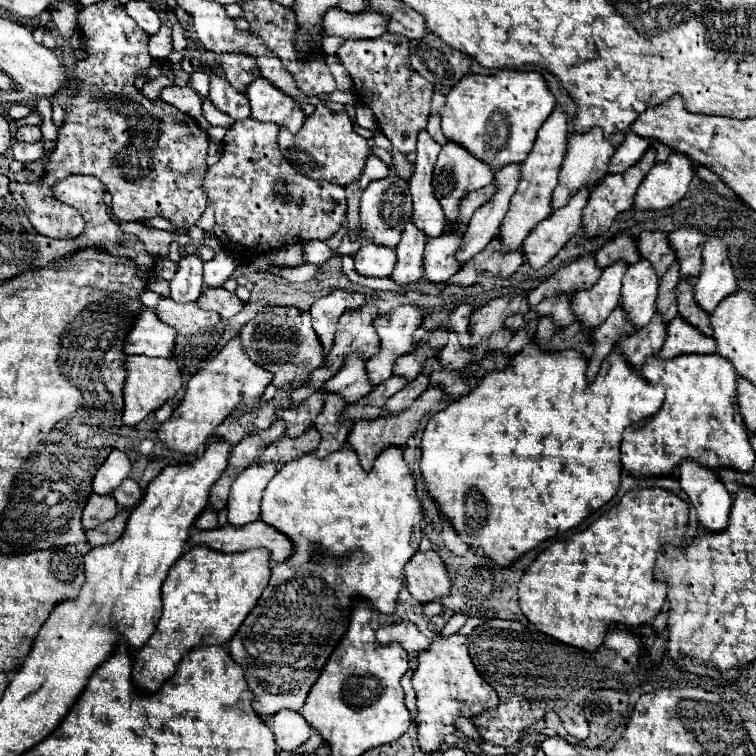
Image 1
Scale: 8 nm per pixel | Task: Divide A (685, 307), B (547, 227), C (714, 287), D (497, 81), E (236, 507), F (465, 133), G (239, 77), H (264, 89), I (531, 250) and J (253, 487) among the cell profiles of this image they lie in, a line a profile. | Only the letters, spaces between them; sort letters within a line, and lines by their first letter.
A
B I
C
D F
E J
G
H

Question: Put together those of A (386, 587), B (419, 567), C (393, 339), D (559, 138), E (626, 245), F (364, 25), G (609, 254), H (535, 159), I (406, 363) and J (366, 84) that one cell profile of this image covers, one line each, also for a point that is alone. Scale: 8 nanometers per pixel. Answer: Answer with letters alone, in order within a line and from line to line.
A
B
C
D H
E G
F
I
J

